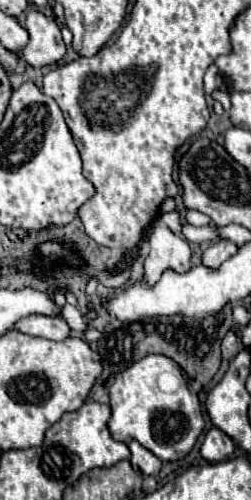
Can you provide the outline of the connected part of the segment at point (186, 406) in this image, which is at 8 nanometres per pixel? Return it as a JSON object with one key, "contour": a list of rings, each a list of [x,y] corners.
{"contour":[[[147,355],[115,375],[109,397],[113,411],[109,431],[115,441],[129,443],[131,465],[143,477],[157,475],[161,461],[179,461],[189,455],[205,425],[197,393],[189,389],[181,367],[165,355]]]}

